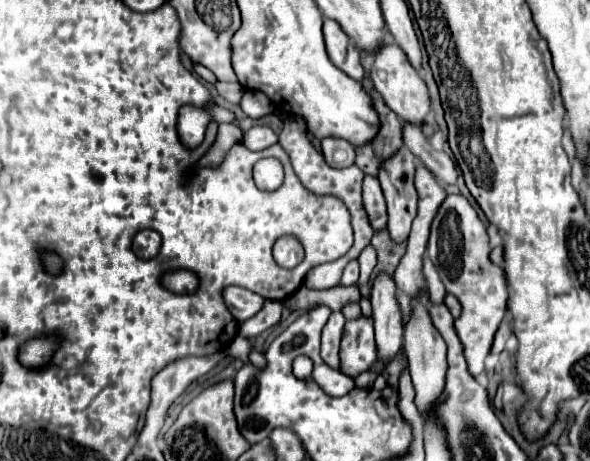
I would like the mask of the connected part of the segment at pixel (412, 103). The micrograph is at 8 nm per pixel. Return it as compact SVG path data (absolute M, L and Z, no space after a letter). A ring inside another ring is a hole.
M382 45L374 55L374 65L370 71L370 79L374 91L384 99L384 103L404 121L412 125L422 125L428 111L430 111L430 95L426 97L428 89L418 71L410 65L408 57L398 49L398 45Z

